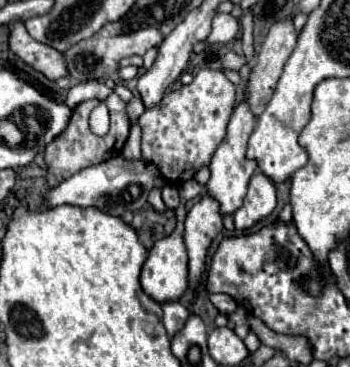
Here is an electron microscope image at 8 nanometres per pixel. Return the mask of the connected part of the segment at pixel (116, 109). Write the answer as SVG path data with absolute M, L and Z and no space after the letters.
M112 93L106 99L106 107L110 111L110 131L104 137L96 137L88 127L88 117L90 117L90 111L96 107L96 103L100 103L100 101L92 99L92 101L80 103L72 113L72 119L70 119L70 125L66 127L66 131L62 135L58 135L50 145L46 145L44 159L46 159L46 167L48 167L46 179L48 179L50 187L60 185L68 177L72 177L74 173L78 173L78 171L82 171L90 165L98 165L106 159L112 159L114 155L120 155L120 151L122 151L122 147L128 139L128 131L130 131L128 113L126 113L126 119L124 119L124 101L116 93Z

